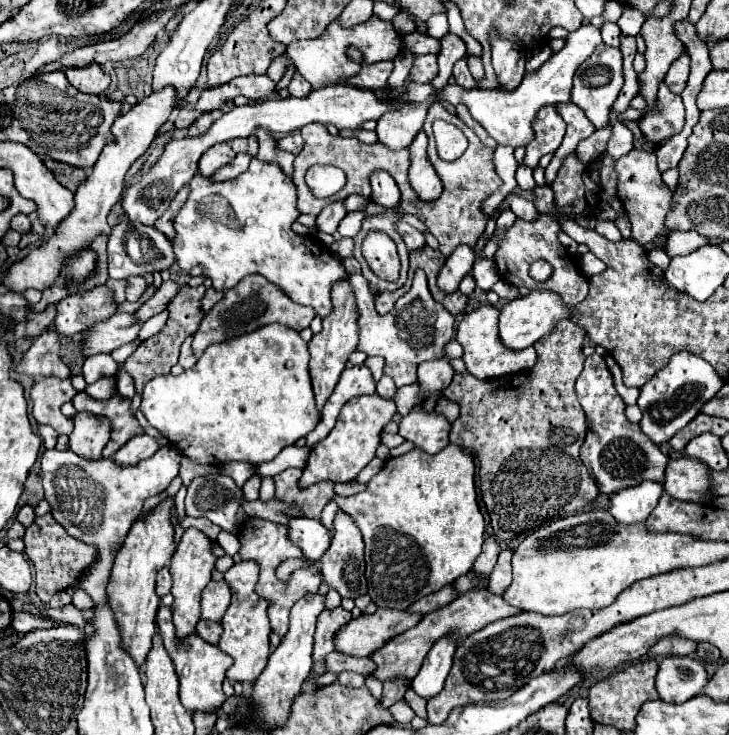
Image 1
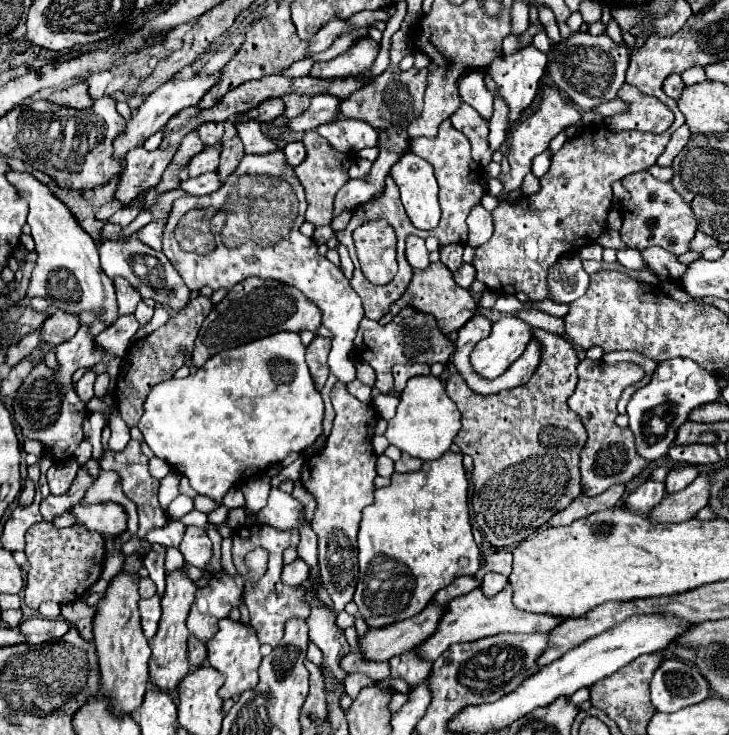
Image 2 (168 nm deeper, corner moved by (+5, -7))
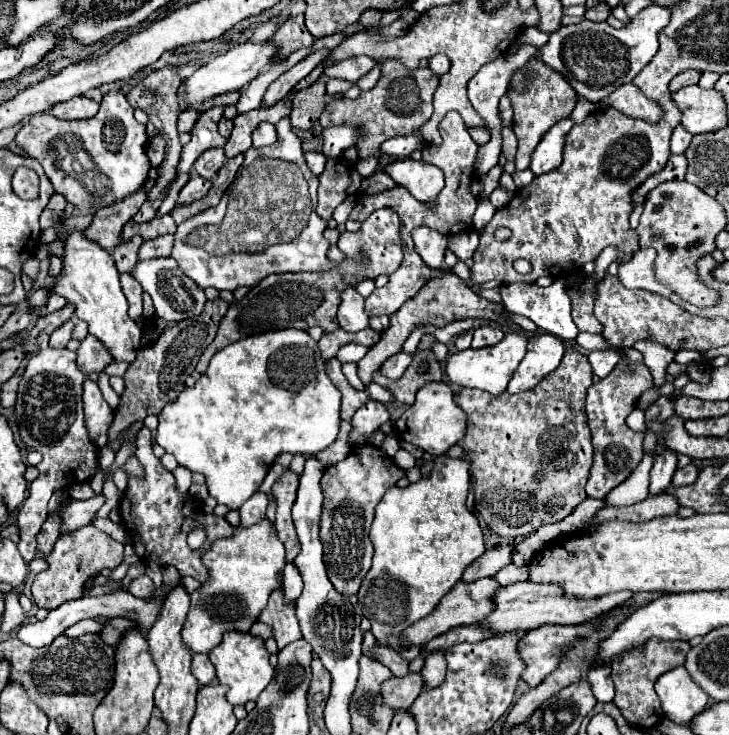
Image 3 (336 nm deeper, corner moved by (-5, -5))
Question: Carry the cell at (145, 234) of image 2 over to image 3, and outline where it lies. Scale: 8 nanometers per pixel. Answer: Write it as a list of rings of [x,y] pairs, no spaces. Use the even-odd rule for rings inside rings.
[[[165,234],[153,240],[145,240],[143,246],[139,248],[139,258],[161,258],[161,256],[171,256],[173,248],[173,236]]]

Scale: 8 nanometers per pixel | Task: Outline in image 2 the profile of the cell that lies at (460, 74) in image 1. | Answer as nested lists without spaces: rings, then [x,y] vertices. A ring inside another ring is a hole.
[[[461,104],[461,108],[451,116],[451,122],[453,122],[453,128],[457,128],[469,138],[473,160],[477,160],[483,168],[487,168],[487,164],[491,162],[491,152],[487,148],[489,128],[485,120],[473,108],[469,108],[467,104]]]

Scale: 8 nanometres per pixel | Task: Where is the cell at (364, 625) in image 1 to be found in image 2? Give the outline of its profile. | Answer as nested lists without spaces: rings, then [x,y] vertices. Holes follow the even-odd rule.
[[[429,604],[425,612],[409,620],[379,630],[369,630],[359,640],[361,654],[369,660],[389,660],[407,650],[413,650],[417,648],[417,644],[425,642],[433,634],[433,630],[437,630],[443,614],[445,608],[441,608],[441,604]]]

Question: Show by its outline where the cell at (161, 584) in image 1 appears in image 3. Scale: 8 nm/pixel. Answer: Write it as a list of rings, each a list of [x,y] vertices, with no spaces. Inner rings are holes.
[[[139,576],[137,580],[133,580],[131,582],[131,586],[129,586],[129,592],[133,594],[133,596],[137,596],[137,598],[149,598],[151,594],[153,594],[153,590],[155,590],[155,584],[153,584],[153,580],[149,578],[149,576]]]

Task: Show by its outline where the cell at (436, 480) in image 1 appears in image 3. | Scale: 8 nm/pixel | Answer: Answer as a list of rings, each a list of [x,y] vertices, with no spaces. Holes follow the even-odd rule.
[[[437,456],[433,470],[427,478],[421,478],[407,488],[389,488],[375,510],[369,538],[373,542],[373,566],[367,572],[357,598],[359,610],[371,622],[371,632],[377,642],[385,644],[387,634],[399,636],[413,622],[429,616],[439,600],[461,580],[461,574],[485,552],[483,532],[477,518],[467,510],[469,494],[469,460]]]

